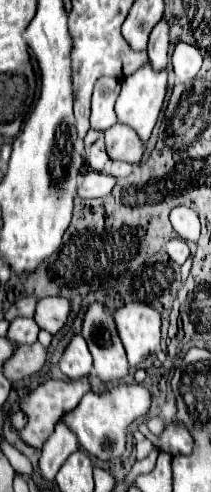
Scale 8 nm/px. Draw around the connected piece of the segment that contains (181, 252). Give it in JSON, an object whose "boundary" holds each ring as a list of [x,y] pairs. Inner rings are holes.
{"boundary":[[[174,238],[174,240],[170,240],[168,244],[166,244],[166,252],[168,252],[168,256],[176,262],[176,264],[184,264],[186,260],[188,260],[188,256],[190,256],[190,248],[188,248],[188,244],[182,240],[182,238]]]}

